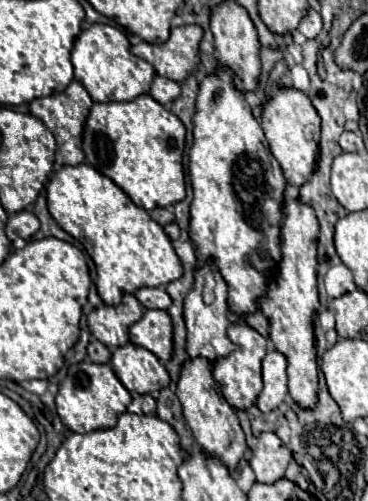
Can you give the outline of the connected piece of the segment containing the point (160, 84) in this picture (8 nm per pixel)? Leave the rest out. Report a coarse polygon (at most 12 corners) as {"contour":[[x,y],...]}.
{"contour":[[156,75],[150,97],[160,105],[174,101],[180,85],[168,77]]}

